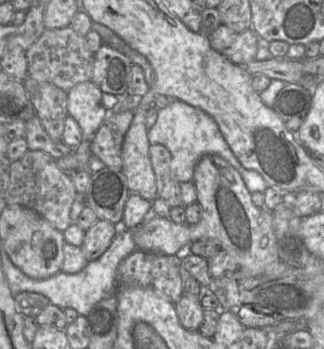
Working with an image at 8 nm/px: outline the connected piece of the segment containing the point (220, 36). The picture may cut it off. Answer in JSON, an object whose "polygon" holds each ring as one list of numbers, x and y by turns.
{"polygon":[[221,24,208,35,211,47,237,65,256,59,260,38,252,28,236,32]]}

